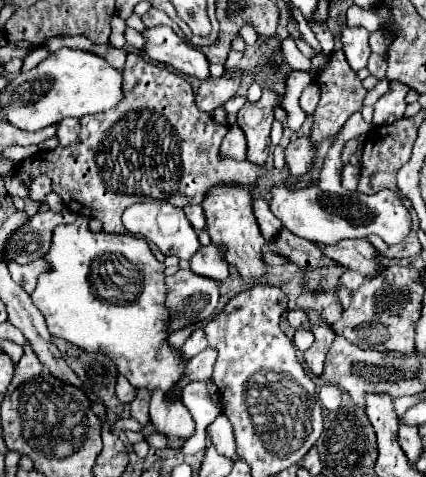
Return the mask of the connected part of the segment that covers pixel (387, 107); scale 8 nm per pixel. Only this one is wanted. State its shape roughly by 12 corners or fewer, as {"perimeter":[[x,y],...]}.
{"perimeter":[[391,81],[375,103],[373,125],[403,117],[407,87]]}

